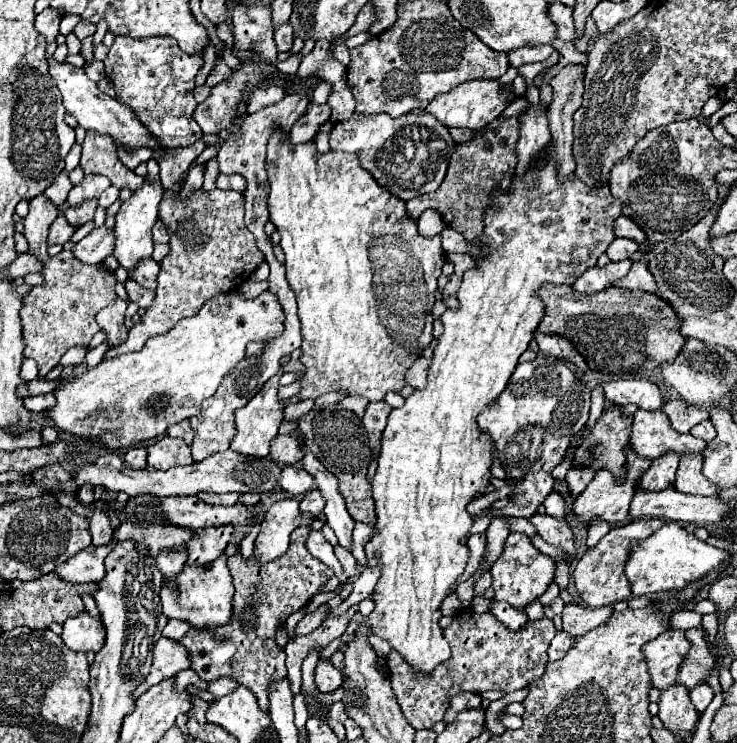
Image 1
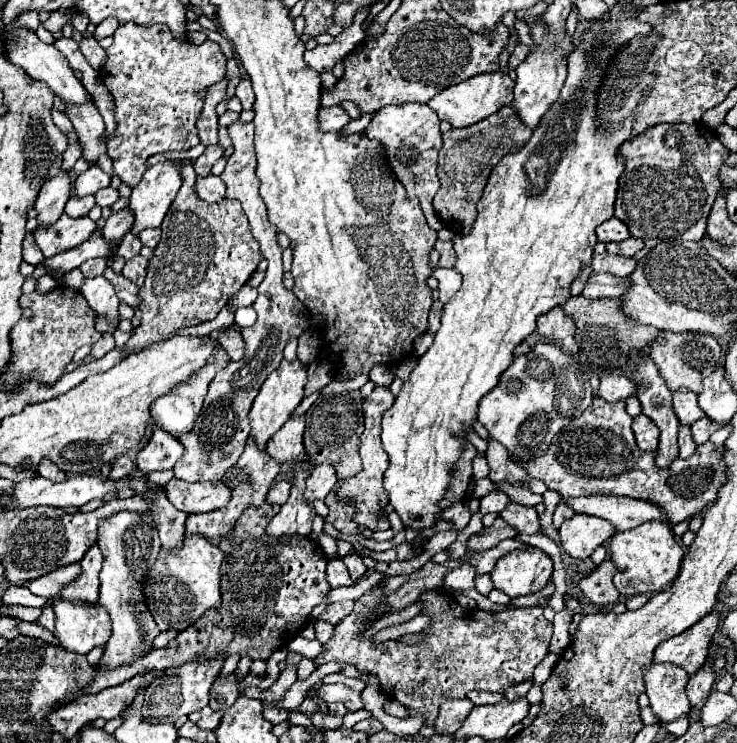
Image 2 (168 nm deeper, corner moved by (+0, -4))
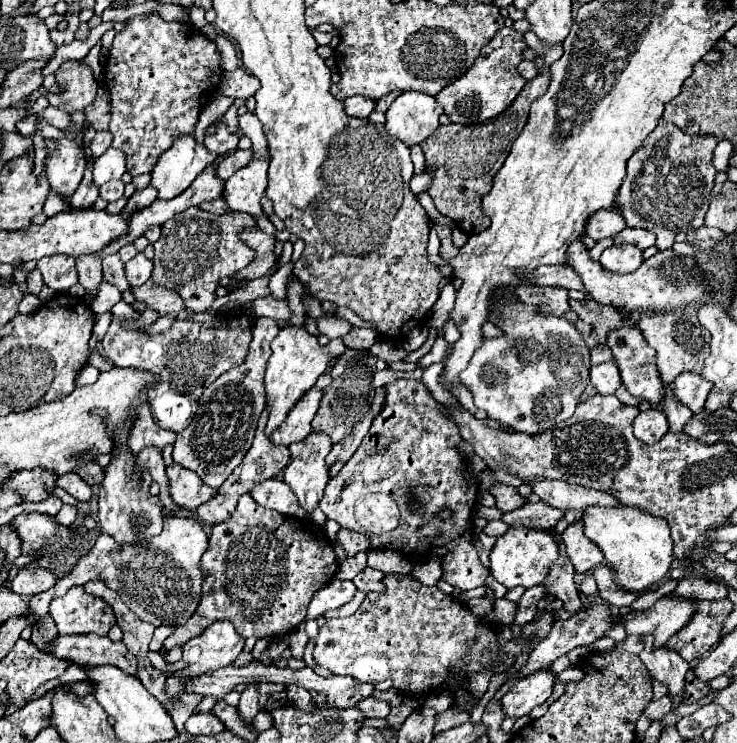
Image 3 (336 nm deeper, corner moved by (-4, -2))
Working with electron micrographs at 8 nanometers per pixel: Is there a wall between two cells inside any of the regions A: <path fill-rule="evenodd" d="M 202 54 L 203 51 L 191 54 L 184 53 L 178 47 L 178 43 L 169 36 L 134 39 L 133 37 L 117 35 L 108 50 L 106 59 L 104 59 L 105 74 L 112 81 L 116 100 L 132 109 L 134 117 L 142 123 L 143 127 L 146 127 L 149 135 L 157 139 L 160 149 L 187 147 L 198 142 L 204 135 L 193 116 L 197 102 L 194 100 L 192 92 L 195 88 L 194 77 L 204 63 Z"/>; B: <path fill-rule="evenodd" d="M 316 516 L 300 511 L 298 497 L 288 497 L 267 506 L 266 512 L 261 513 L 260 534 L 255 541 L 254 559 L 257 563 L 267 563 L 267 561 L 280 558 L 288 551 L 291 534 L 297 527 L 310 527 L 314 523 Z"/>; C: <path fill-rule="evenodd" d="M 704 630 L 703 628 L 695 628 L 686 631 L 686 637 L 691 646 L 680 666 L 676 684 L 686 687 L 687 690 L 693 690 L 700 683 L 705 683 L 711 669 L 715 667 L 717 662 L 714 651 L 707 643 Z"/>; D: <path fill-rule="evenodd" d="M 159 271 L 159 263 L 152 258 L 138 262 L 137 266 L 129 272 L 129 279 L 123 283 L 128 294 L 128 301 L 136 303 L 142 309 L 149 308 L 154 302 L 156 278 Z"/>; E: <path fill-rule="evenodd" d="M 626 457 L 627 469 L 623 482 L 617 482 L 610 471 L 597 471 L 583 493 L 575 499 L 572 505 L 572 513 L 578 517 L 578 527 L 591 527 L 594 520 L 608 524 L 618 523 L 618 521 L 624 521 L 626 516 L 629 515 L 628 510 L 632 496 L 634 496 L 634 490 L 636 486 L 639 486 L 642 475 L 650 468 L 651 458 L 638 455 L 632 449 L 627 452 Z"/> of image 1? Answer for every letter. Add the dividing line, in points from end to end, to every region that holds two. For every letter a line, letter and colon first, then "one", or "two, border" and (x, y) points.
A: one
B: one
C: one
D: two, border (129, 278), (133, 278), (145, 288), (150, 288), (154, 292)
E: one

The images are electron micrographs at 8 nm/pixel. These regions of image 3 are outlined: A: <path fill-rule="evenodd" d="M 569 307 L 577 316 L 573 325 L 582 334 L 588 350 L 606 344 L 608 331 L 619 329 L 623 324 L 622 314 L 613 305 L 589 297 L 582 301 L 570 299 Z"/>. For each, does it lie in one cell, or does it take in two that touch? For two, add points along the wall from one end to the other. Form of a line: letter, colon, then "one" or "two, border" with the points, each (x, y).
A: one

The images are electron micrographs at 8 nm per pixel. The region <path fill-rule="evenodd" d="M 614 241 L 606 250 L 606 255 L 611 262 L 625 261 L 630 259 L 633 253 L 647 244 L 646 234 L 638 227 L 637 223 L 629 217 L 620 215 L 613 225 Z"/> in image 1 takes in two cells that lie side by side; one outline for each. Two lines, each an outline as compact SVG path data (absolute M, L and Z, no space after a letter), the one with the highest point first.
M620 215L613 225L615 238L626 238L639 243L641 246L647 244L646 234L638 227L637 223L631 221L629 217Z
M614 238L606 250L606 255L611 262L625 261L630 259L633 253L640 250L642 246L639 243L626 238Z

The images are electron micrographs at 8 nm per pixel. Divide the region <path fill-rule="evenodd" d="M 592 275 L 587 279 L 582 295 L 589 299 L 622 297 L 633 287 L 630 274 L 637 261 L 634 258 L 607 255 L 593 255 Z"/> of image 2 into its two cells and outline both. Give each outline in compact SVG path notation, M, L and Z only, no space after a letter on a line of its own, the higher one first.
M606 253L593 255L592 271L594 274L612 274L616 277L629 277L634 268L637 266L637 261L634 258L619 257L607 255Z
M594 274L589 276L582 295L589 299L622 297L633 287L631 277L616 277L612 274Z

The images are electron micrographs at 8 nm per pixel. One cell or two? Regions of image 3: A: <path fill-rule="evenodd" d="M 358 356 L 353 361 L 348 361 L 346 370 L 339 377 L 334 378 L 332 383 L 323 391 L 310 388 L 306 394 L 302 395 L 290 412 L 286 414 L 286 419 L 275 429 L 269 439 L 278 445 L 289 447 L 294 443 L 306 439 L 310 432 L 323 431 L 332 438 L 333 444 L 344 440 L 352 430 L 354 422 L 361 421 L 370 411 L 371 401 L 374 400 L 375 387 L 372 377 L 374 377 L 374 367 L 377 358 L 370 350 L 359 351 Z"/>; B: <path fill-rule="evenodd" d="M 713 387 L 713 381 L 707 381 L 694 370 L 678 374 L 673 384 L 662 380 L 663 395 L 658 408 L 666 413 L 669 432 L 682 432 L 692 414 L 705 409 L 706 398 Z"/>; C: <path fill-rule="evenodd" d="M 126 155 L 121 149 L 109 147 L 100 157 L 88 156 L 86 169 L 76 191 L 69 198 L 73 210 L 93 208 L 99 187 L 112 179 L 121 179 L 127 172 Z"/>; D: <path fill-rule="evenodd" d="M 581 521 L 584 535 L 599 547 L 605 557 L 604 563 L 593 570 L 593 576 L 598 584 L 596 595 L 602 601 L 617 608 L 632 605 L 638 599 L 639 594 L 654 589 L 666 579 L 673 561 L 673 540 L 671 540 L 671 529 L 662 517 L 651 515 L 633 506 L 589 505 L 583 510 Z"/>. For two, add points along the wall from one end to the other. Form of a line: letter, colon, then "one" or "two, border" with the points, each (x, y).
A: two, border (323, 392), (310, 424), (312, 430)
B: two, border (673, 383), (673, 390), (677, 398), (692, 413)
C: two, border (95, 158), (92, 165), (92, 180), (98, 187)
D: two, border (604, 563), (610, 568), (614, 580), (618, 584), (638, 594)

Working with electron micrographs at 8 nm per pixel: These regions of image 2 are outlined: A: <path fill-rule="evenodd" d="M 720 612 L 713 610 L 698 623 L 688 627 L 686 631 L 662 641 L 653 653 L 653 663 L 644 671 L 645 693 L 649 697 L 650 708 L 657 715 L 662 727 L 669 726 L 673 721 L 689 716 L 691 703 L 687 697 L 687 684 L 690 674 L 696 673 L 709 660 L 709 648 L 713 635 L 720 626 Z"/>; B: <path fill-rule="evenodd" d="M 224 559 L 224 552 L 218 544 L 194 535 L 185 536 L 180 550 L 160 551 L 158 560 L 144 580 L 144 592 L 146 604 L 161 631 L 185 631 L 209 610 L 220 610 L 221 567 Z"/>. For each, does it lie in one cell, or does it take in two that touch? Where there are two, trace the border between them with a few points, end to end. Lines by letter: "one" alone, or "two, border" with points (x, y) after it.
A: two, border (653, 662), (677, 664), (689, 674)
B: one

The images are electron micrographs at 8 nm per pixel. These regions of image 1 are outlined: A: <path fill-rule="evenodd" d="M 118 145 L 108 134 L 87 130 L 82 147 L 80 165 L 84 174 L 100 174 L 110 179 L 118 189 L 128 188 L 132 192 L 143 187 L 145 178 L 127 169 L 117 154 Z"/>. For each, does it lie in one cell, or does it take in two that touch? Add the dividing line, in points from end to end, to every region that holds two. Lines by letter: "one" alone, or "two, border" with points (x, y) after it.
A: one

